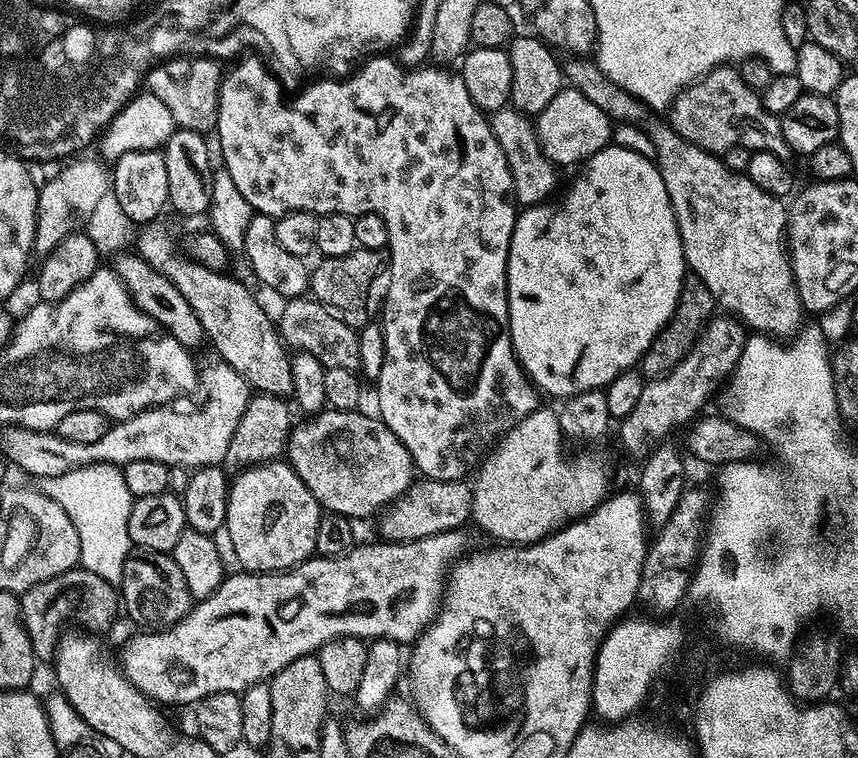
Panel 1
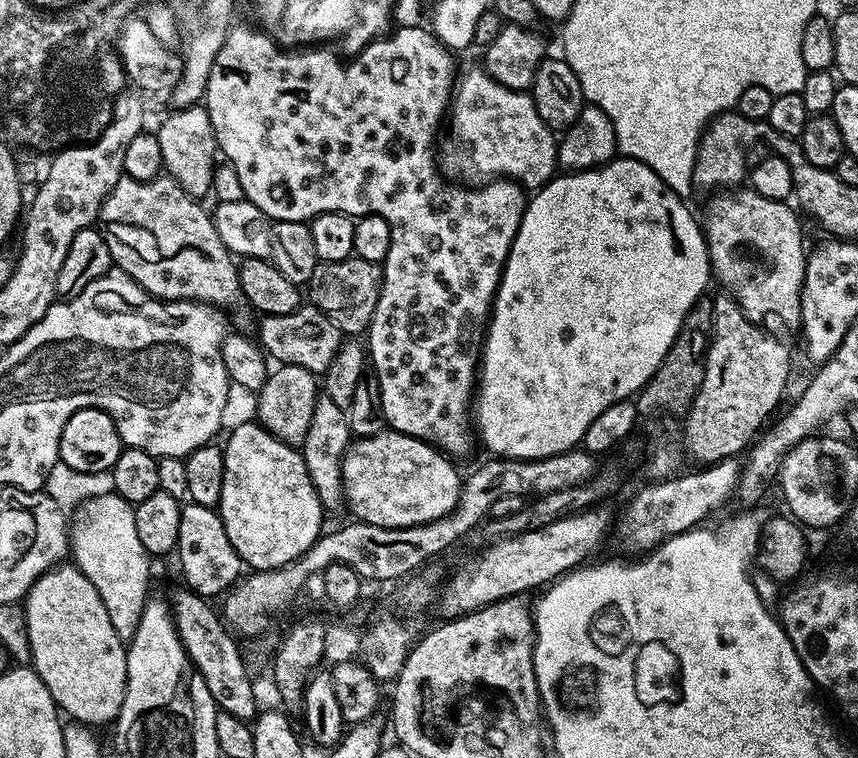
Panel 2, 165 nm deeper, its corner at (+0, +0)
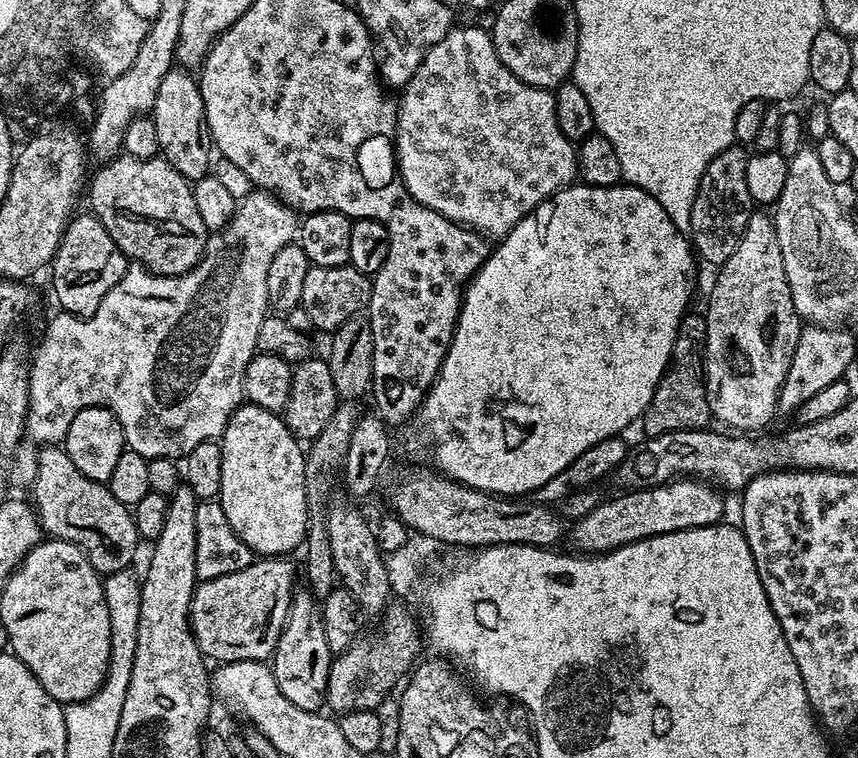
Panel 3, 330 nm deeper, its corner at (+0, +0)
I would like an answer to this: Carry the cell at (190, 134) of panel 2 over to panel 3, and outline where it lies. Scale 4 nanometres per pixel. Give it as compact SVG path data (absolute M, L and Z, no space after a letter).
M188 70L168 72L162 78L162 86L158 86L150 115L158 130L160 156L189 182L209 175L214 164L214 145L197 77Z

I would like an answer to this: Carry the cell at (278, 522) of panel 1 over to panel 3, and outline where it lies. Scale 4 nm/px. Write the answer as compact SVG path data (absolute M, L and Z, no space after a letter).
M241 403L224 428L222 486L218 497L234 534L260 558L292 554L308 534L308 495L304 485L305 449L277 413Z

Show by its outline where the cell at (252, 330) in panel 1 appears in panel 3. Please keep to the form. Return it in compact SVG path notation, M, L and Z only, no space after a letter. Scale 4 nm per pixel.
M121 154L107 164L101 165L93 180L91 177L90 204L93 215L99 219L121 253L135 263L141 263L157 276L181 276L190 271L200 261L207 247L208 229L199 217L198 206L195 205L191 183L163 157L152 160L136 159Z

